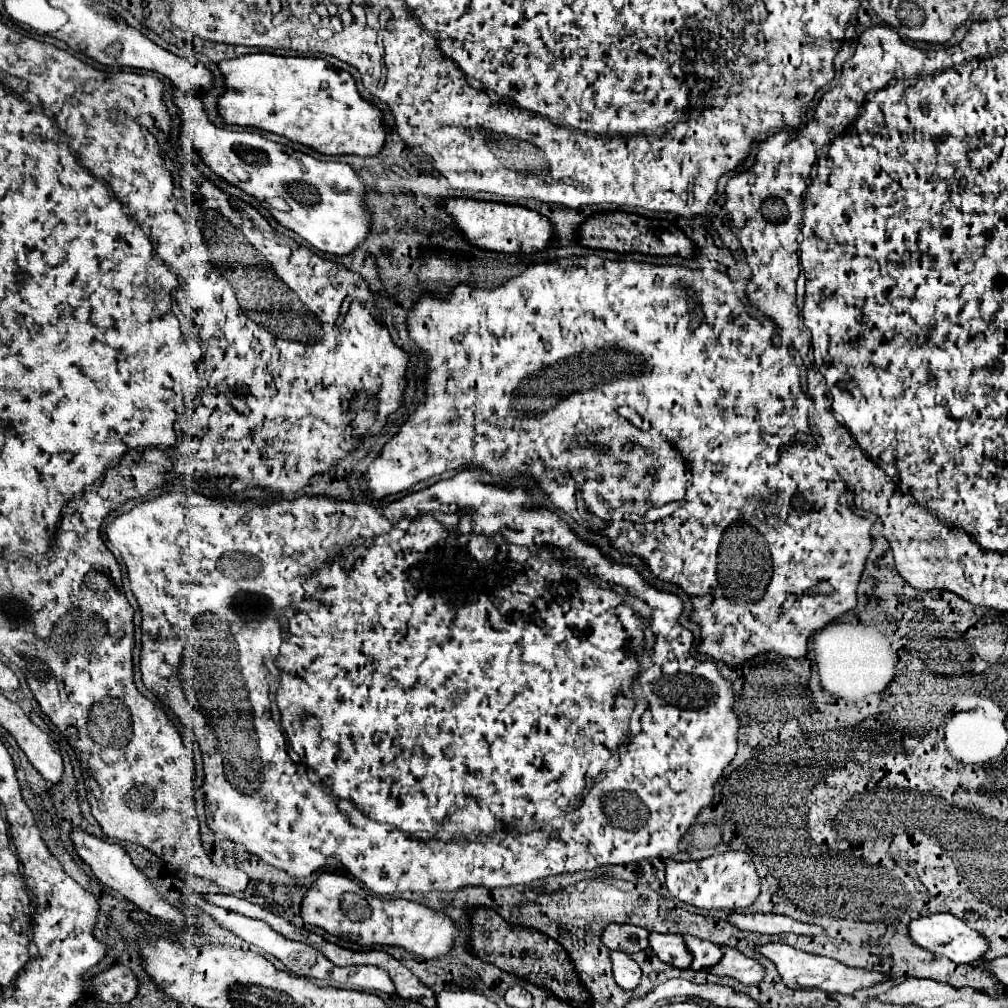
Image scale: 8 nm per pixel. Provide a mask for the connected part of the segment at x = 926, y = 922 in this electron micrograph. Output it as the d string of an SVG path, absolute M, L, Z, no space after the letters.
M937 913L937 915L929 915L929 917L921 917L909 923L909 937L923 949L935 953L935 955L943 955L947 959L951 959L953 963L975 963L979 959L983 959L983 955L989 951L989 939L971 929L965 921L961 921L959 917L951 915L951 913Z

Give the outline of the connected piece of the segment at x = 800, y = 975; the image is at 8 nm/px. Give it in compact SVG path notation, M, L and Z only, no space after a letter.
M771 943L771 945L763 945L763 947L757 947L757 953L761 953L763 957L771 959L783 979L783 983L791 989L821 989L821 991L827 991L827 993L843 993L843 995L851 995L853 991L859 991L859 989L869 989L877 983L883 983L887 981L889 977L885 973L879 973L879 971L871 971L871 969L857 969L857 967L847 967L835 959L829 959L829 957L819 957L819 955L813 955L813 953L805 953L805 951L799 951L795 947L789 947L789 945L779 945L779 943Z

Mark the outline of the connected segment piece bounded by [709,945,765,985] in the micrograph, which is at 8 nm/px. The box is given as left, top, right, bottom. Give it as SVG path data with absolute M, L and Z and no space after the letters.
M723 945L721 949L723 949L723 959L709 969L711 973L733 977L743 985L759 985L763 981L765 967L757 959L751 959L729 945Z

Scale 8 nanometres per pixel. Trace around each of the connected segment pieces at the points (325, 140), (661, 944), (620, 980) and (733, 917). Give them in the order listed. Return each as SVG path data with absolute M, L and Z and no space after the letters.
M255 53L231 61L221 61L219 69L225 75L225 93L219 99L219 113L223 115L225 123L241 125L241 127L257 127L281 135L289 141L301 143L305 147L313 147L323 155L373 157L385 145L383 111L359 95L355 87L355 79L347 71L335 69L325 59L279 57L271 53Z
M651 933L649 943L661 961L665 961L677 969L689 969L691 967L693 959L691 959L691 953L683 941L683 935Z
M611 953L613 961L613 977L619 987L631 991L641 983L641 967L627 953Z
M731 913L729 923L743 929L743 931L755 931L755 933L767 933L767 935L781 935L781 933L797 933L797 935L825 935L825 929L813 923L801 923L787 915L775 915L775 913Z

